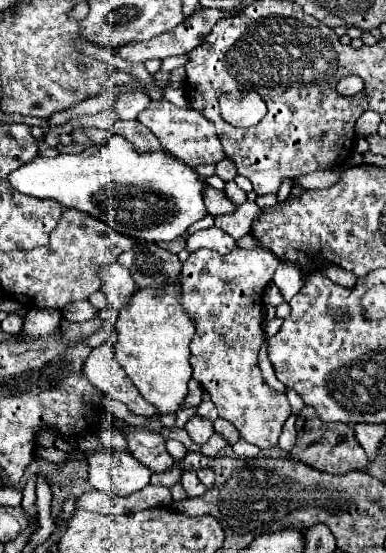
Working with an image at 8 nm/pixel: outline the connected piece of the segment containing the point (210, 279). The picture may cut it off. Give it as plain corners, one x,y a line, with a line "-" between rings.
235,248
233,252
219,256
215,250
195,250
189,260
183,262
183,308
195,318
197,332
191,340
191,366
193,378
211,394
211,402
217,406
219,416
235,424
243,440
259,446
261,450
277,446
281,428
291,416
291,406
285,394
275,392
259,372
257,352
264,340
263,304
261,294
277,270
279,260
269,250
243,250

